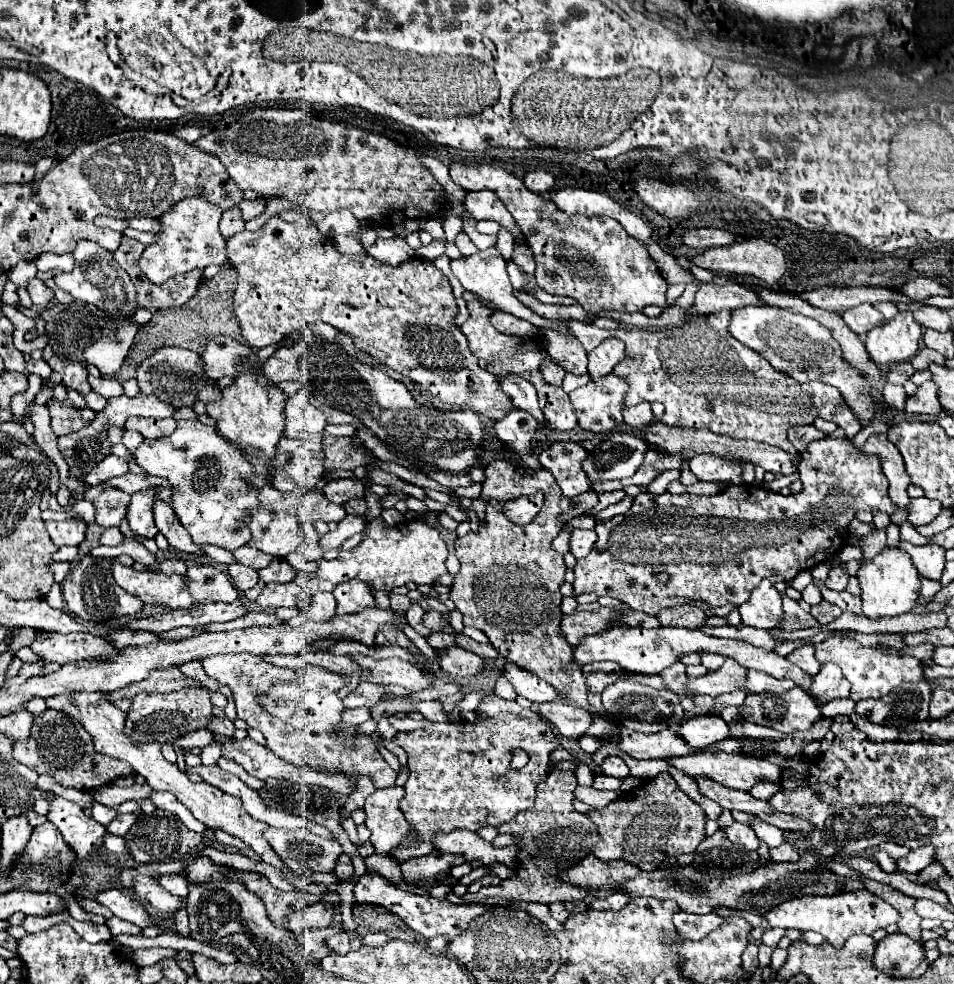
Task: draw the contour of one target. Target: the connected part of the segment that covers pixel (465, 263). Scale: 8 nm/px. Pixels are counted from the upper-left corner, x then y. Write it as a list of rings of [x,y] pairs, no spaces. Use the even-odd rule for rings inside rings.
[[[490,247],[490,249],[486,249],[486,251],[478,251],[478,253],[472,255],[472,257],[454,259],[454,261],[450,261],[450,267],[452,267],[454,275],[458,277],[458,281],[462,283],[464,291],[472,291],[472,293],[476,293],[478,297],[496,303],[500,309],[504,309],[504,311],[508,311],[508,313],[514,313],[516,317],[526,319],[526,321],[530,321],[532,325],[536,325],[536,327],[540,327],[540,329],[556,329],[556,327],[558,327],[558,321],[546,321],[546,319],[538,317],[534,311],[530,311],[526,305],[522,305],[522,303],[516,299],[514,289],[512,289],[512,283],[510,283],[508,273],[506,273],[506,261],[502,259],[502,255],[498,253],[496,247]]]

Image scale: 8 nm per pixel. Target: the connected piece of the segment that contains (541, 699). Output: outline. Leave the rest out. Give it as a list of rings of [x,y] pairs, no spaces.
[[[508,663],[500,669],[504,675],[508,675],[508,681],[512,683],[514,691],[520,695],[520,697],[526,697],[528,701],[532,703],[546,703],[546,701],[554,701],[558,699],[556,691],[552,685],[548,685],[542,677],[530,673],[530,671],[524,671],[520,669],[518,665],[514,663]]]

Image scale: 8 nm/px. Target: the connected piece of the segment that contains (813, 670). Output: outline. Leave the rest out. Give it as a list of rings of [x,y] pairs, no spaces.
[[[804,645],[794,649],[790,655],[786,655],[786,659],[790,663],[796,663],[796,667],[800,667],[802,671],[808,671],[808,675],[816,675],[820,671],[820,663],[814,657],[814,647],[812,645]]]

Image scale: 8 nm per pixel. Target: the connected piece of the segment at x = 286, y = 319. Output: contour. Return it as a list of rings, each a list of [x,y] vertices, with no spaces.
[[[280,217],[268,219],[258,231],[242,231],[234,235],[226,241],[226,253],[230,265],[236,265],[238,271],[234,317],[240,323],[240,333],[248,347],[262,349],[266,345],[280,343],[288,333],[324,319],[324,323],[332,325],[340,333],[350,335],[358,349],[396,369],[410,381],[420,383],[428,393],[444,403],[468,407],[492,421],[502,419],[514,409],[508,395],[500,389],[496,375],[482,369],[468,349],[464,333],[454,323],[458,307],[450,283],[432,263],[414,257],[400,267],[390,267],[370,255],[342,255],[314,225],[286,223]]]

